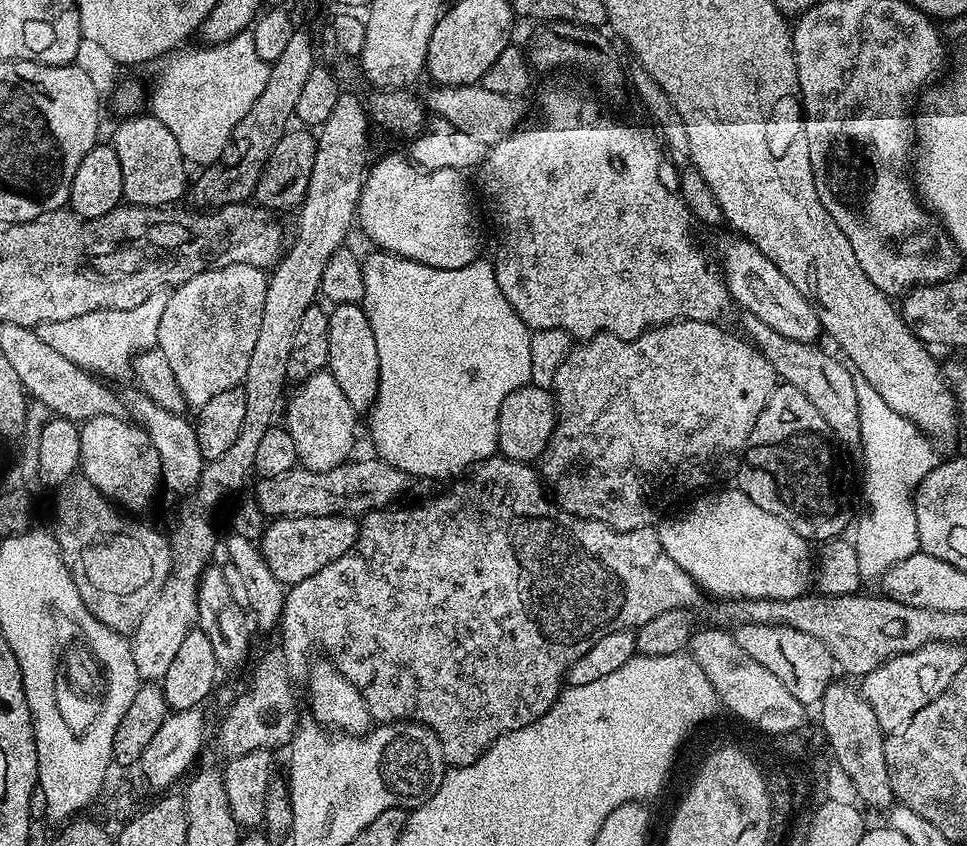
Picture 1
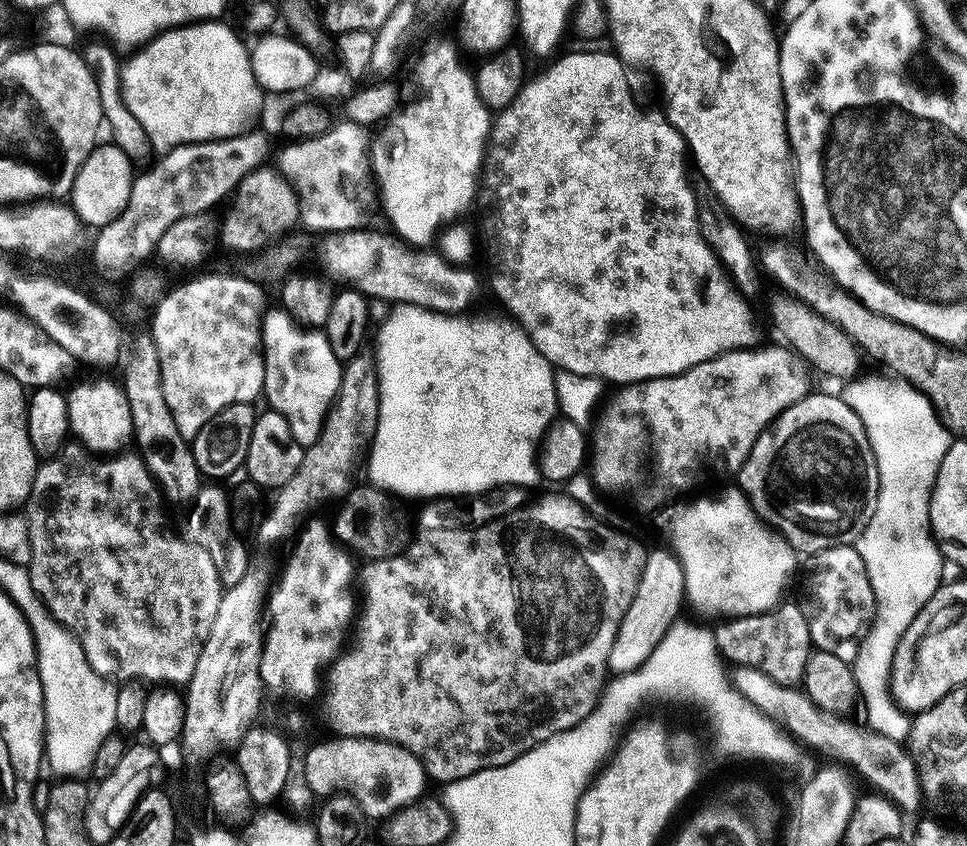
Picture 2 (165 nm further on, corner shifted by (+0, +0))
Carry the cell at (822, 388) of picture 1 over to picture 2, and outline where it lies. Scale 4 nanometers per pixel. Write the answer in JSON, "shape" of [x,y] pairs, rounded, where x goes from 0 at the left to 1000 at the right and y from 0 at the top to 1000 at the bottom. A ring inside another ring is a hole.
{"shape":[[[629,61],[576,65],[576,71],[564,85],[543,98],[527,125],[512,134],[494,214],[494,246],[496,241],[496,251],[501,254],[501,284],[505,287],[505,331],[509,335],[510,348],[526,369],[522,370],[532,376],[569,431],[599,444],[614,444],[622,452],[634,449],[634,455],[644,456],[676,444],[699,444],[748,416],[777,414],[787,402],[782,374],[769,356],[770,346],[758,336],[752,317],[724,275],[720,232],[716,228],[714,207],[707,200],[709,171],[706,161],[681,126],[669,128],[662,123],[658,104],[649,91],[650,82],[640,66]]]}

